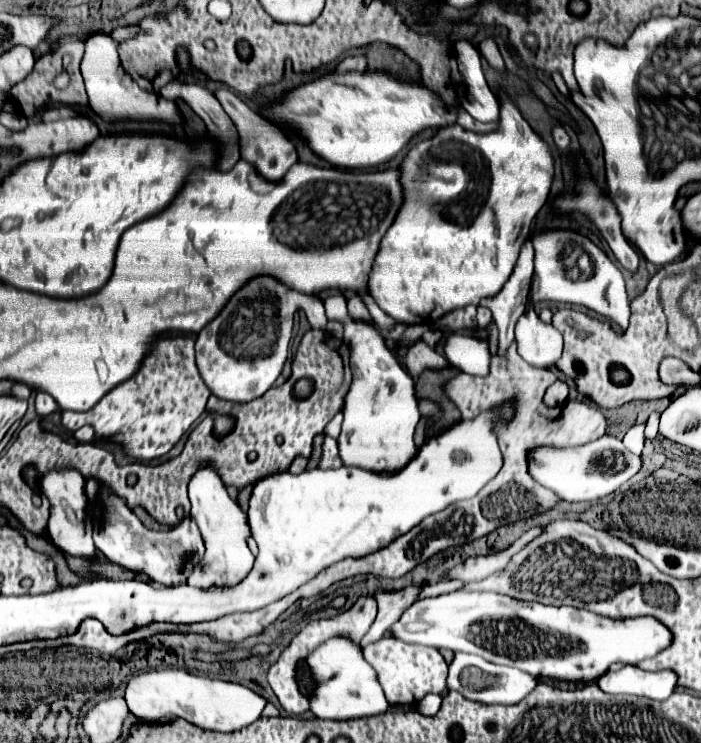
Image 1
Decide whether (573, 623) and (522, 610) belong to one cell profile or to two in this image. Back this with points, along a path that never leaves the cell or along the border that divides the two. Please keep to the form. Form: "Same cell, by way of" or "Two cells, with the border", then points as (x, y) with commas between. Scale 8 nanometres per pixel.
Same cell, by way of (565, 622)

